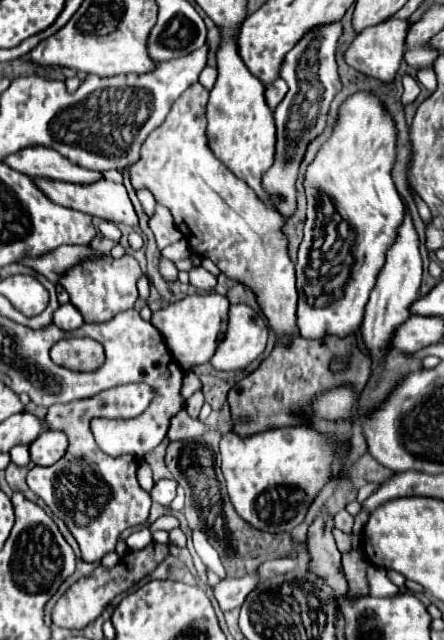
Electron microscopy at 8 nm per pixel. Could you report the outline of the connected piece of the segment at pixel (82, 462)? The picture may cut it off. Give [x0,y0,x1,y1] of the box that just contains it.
[27,384,155,562]

